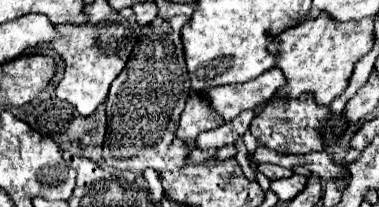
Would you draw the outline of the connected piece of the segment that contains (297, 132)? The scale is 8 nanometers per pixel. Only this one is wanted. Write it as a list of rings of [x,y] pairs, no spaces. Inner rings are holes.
[[[300,96],[294,100],[272,100],[262,110],[262,114],[254,118],[250,130],[254,132],[258,144],[284,154],[320,152],[324,150],[324,142],[326,142],[326,136],[320,136],[320,130],[326,124],[326,116],[328,116],[328,108],[318,106],[312,96]]]

